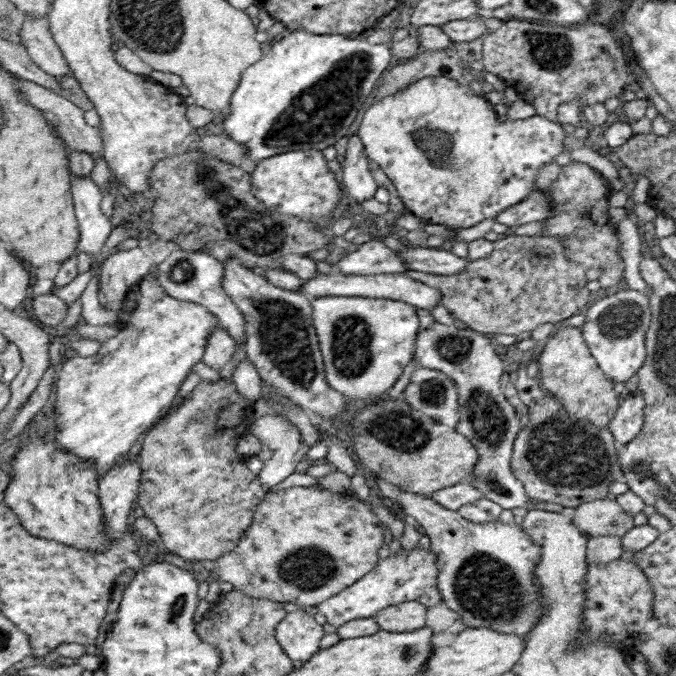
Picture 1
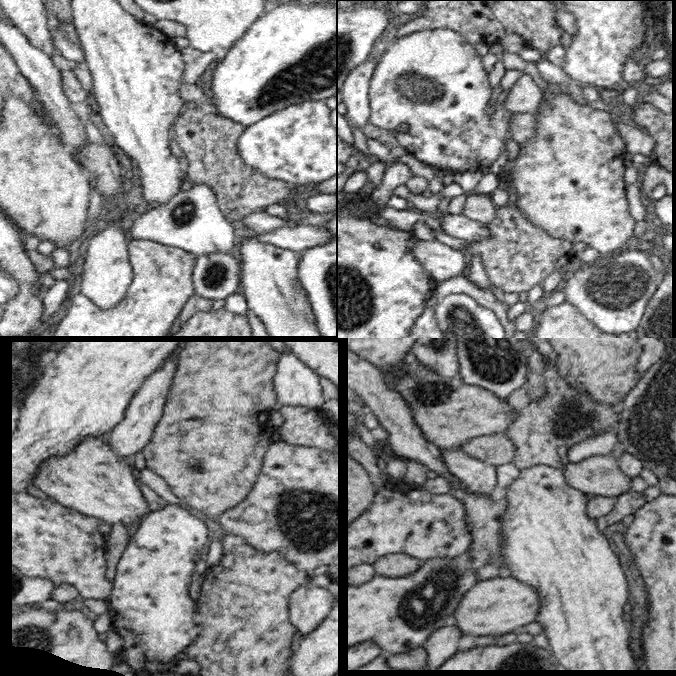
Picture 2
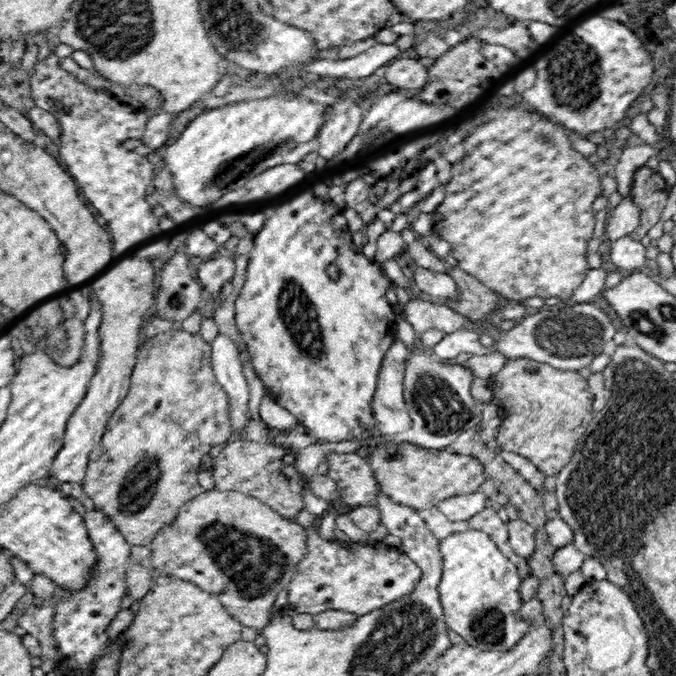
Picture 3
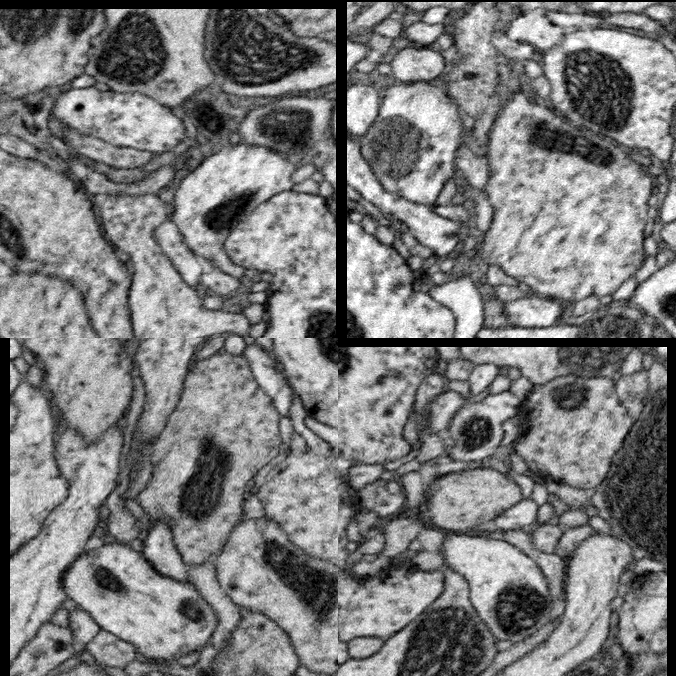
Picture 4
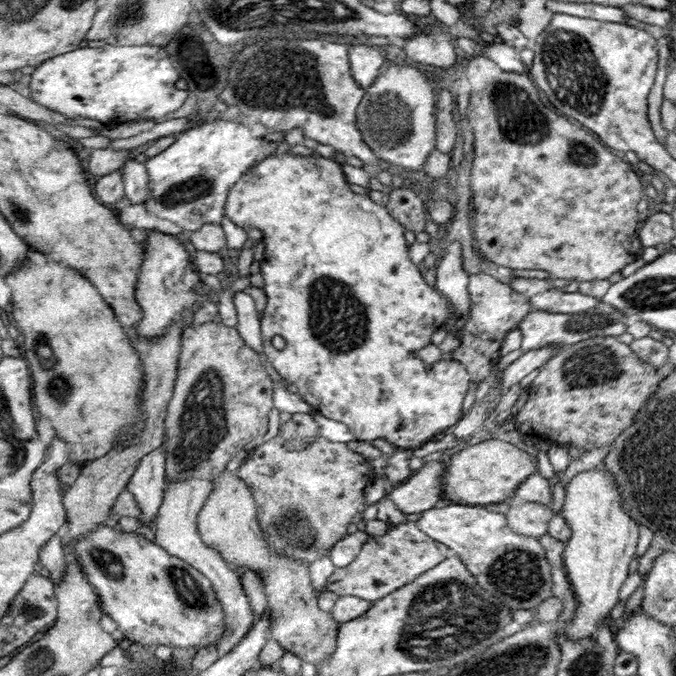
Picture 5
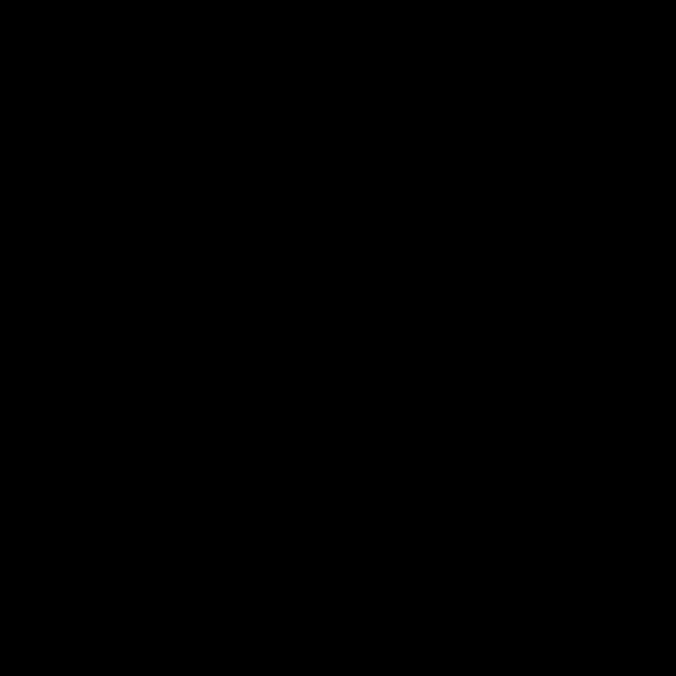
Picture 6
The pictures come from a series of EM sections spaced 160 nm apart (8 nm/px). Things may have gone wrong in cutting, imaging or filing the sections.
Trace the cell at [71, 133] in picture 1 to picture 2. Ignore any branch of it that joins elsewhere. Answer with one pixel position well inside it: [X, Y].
[20, 2]

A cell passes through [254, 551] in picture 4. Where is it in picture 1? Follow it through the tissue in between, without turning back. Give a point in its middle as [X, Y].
[306, 545]

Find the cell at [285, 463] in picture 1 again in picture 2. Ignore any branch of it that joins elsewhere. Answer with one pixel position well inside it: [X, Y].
[299, 386]

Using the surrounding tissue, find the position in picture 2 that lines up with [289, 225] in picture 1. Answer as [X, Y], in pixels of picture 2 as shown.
[293, 176]

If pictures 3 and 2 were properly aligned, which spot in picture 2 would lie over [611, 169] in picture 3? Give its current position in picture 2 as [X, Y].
[641, 122]

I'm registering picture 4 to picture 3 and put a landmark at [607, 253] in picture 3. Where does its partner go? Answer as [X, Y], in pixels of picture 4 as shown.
[660, 243]

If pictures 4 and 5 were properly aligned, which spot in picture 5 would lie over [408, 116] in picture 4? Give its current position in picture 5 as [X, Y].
[408, 91]

